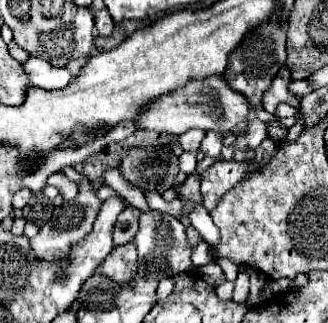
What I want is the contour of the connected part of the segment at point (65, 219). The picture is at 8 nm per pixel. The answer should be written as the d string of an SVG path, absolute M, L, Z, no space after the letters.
M72 166L64 168L62 172L64 172L70 180L78 182L80 192L78 192L78 196L76 196L74 200L64 202L60 208L56 208L52 220L50 220L48 224L44 224L44 226L40 228L40 232L30 240L32 252L34 252L36 258L40 258L40 260L62 260L62 258L66 258L66 256L70 254L70 248L72 248L76 242L80 242L80 240L92 230L94 220L96 220L96 216L98 216L98 210L100 210L100 206L102 206L102 200L98 200L98 196L96 196L94 184L92 184L84 174L80 174L80 172L78 172L76 168L72 168Z

